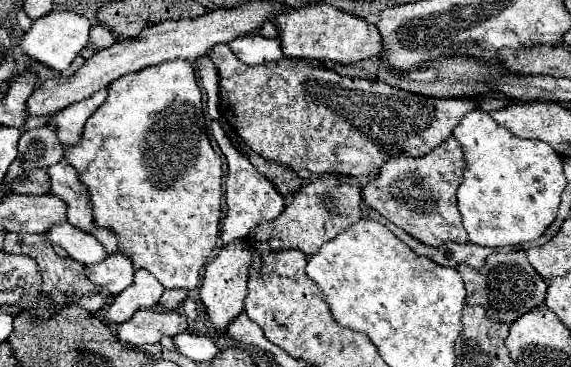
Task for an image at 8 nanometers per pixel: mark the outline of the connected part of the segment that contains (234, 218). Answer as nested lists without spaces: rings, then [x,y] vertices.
[[[212,121],[212,135],[220,145],[220,151],[226,157],[226,165],[228,165],[228,177],[226,177],[226,187],[224,187],[224,199],[226,199],[226,213],[224,219],[220,223],[220,237],[222,243],[228,245],[236,239],[244,239],[248,237],[248,233],[264,223],[264,221],[274,221],[282,211],[282,195],[276,191],[274,183],[270,179],[266,179],[262,173],[258,173],[254,169],[254,165],[248,163],[248,159],[230,143],[230,139],[226,137],[220,121]]]

